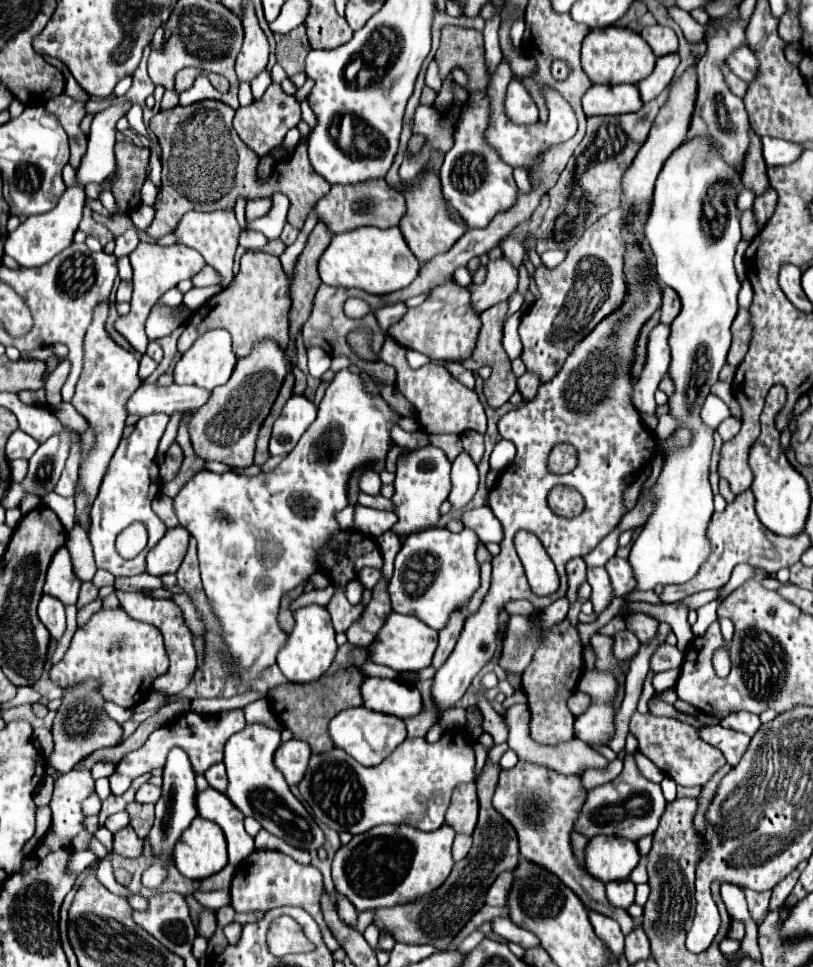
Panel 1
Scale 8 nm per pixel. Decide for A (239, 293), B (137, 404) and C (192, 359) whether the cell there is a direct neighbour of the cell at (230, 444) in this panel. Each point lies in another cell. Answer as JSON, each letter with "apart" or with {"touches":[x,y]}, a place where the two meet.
{"A":{"touches":[261,341]},"B":{"touches":[205,403]},"C":{"touches":[229,377]}}

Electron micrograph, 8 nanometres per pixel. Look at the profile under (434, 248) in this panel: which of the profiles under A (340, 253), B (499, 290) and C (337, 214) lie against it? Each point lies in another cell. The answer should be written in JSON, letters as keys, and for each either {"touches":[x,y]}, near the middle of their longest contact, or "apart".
{"A":{"touches":[408,246]},"B":"apart","C":{"touches":[405,206]}}

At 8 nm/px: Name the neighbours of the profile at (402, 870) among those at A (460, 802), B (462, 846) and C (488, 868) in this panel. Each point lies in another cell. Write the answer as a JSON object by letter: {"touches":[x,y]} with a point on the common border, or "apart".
{"A":{"touches":[450,827]},"B":{"touches":[451,848]},"C":{"touches":[419,897]}}

